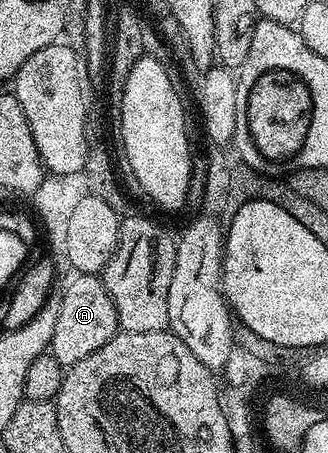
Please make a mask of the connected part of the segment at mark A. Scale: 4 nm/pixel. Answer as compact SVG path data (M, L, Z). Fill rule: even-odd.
M80 273L71 276L71 281L63 287L58 297L60 315L56 315L56 331L52 331L49 352L64 367L80 363L92 351L104 347L108 339L118 332L118 316L116 307L102 285L101 276L92 273Z

